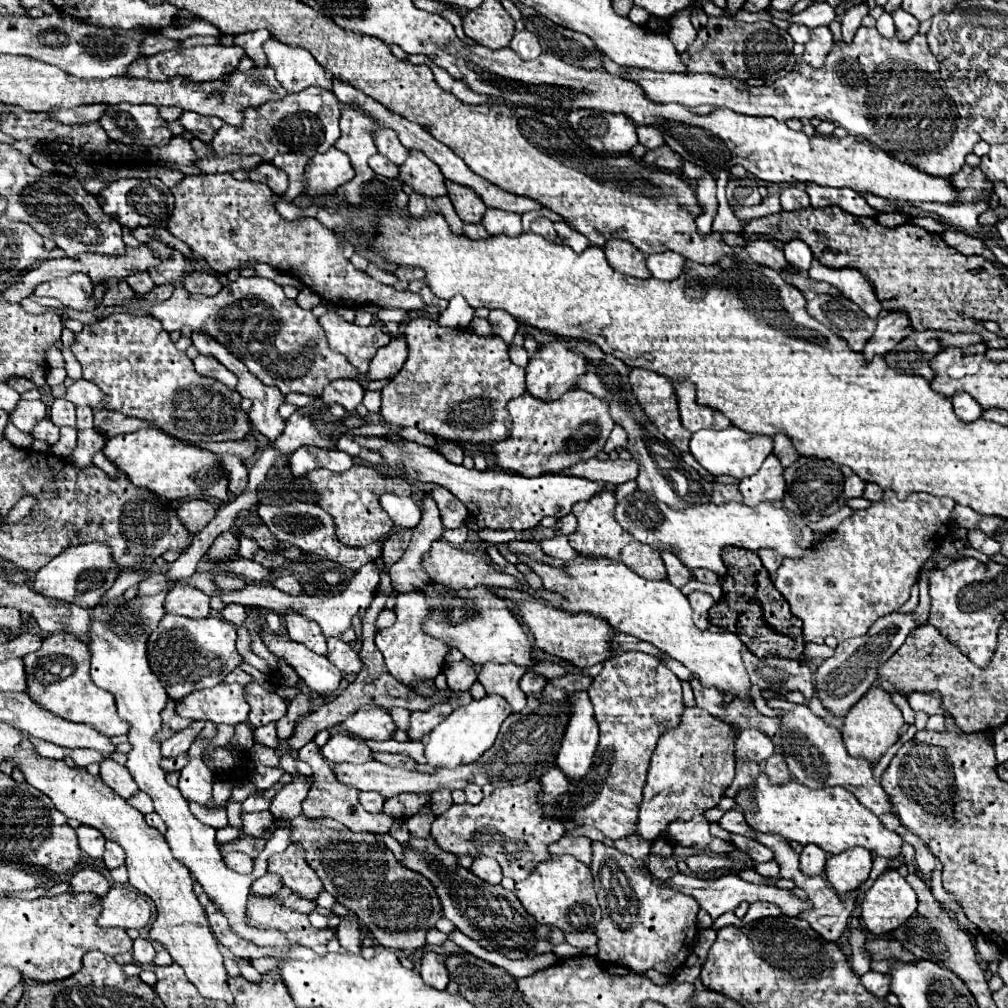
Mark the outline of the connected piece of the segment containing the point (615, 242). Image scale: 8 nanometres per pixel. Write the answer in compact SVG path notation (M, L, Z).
M609 239L609 243L605 243L603 253L607 257L607 261L611 263L611 267L619 273L631 275L631 277L641 277L647 279L651 277L649 269L645 267L645 253L637 251L637 247L633 247L633 243L623 241L623 239Z

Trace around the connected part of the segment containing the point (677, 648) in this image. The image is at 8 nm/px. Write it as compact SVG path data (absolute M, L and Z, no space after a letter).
M579 555L575 561L569 561L565 571L533 561L529 557L521 557L521 561L543 579L545 589L557 591L565 597L567 611L593 613L603 617L615 631L633 635L639 641L647 641L683 663L701 681L703 687L717 687L719 691L731 693L745 703L751 701L749 677L741 659L741 649L745 643L741 643L741 639L737 639L737 635L731 631L713 633L709 629L703 631L695 627L693 609L687 597L667 579L647 581L619 561L595 561L583 555Z

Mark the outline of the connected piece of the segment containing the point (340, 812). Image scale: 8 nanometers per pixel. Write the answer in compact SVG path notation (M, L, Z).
M310 741L299 749L298 757L301 761L309 763L313 773L315 773L315 783L309 789L307 799L303 801L303 815L307 815L307 817L331 817L331 819L343 823L345 827L349 827L351 831L369 831L369 833L387 833L389 831L389 827L393 825L395 819L385 815L385 813L367 813L359 803L359 791L355 787L349 787L349 785L337 781L331 767L319 755L319 747L314 741Z

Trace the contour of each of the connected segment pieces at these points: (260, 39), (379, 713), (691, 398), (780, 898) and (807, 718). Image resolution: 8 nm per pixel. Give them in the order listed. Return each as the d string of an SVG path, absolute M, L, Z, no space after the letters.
M253 31L253 33L241 33L235 37L235 45L243 47L247 57L253 59L255 67L267 67L267 59L265 59L265 51L263 51L263 43L271 39L269 31Z
M375 705L361 707L357 713L343 719L339 723L339 727L351 735L363 739L363 741L367 741L367 739L377 739L377 741L391 739L393 731L397 729L393 719L389 717L387 709L375 707Z
M673 381L673 387L679 401L683 427L691 433L699 429L725 429L731 425L731 421L721 411L697 403L695 385L691 381Z
M649 873L649 877L659 883L659 885L665 885L665 887L671 887L675 891L681 891L685 895L691 895L699 905L701 909L705 909L713 919L717 919L719 915L727 913L727 911L735 911L743 901L747 903L755 903L755 901L771 901L775 905L781 907L783 915L789 915L789 917L797 917L805 907L809 907L809 901L801 901L797 897L793 897L789 891L781 891L777 887L771 887L771 885L753 885L753 883L747 883L743 881L739 875L735 873L727 873L727 875L721 875L717 879L701 879L701 877L695 877L695 875L685 875L685 873L675 873L671 879L659 879L655 875Z
M775 697L769 701L769 707L787 709L787 713L781 717L783 719L783 725L781 725L783 755L789 771L797 781L805 783L811 789L821 789L827 785L847 787L863 805L867 805L871 811L877 813L877 817L885 827L901 827L901 821L897 819L897 815L893 815L889 797L885 795L881 783L873 777L871 765L865 763L865 759L855 759L847 753L839 729L829 727L821 717L813 715L807 705L795 705L781 697Z

